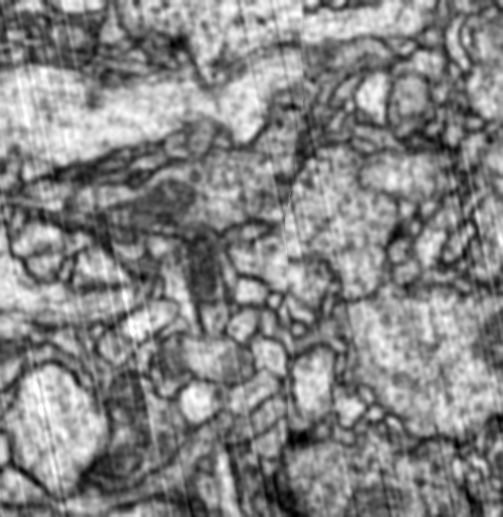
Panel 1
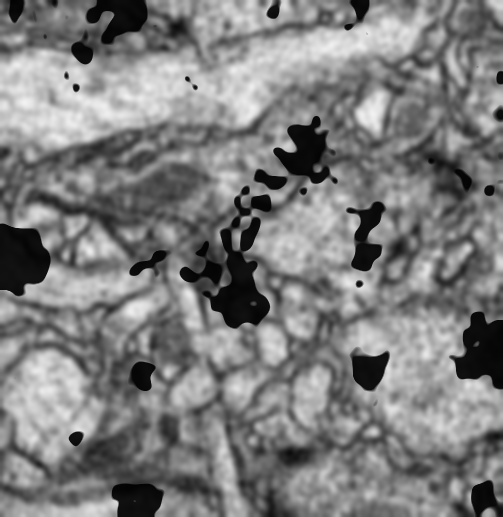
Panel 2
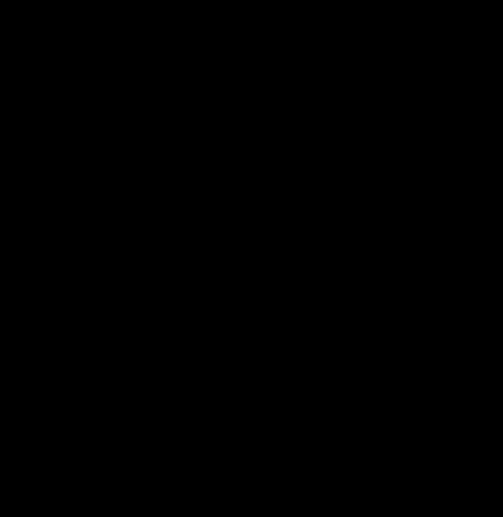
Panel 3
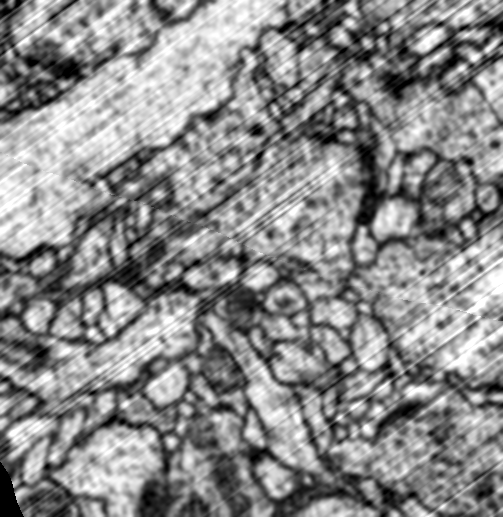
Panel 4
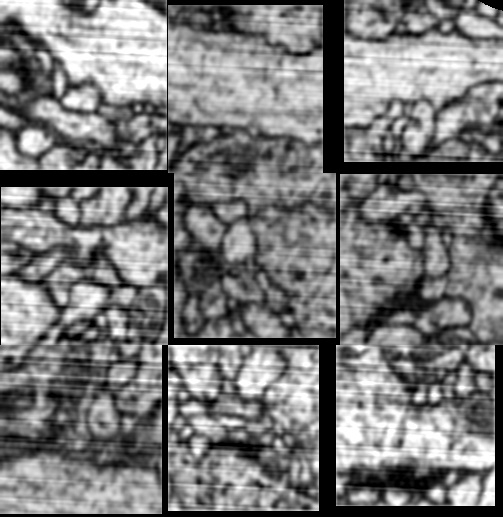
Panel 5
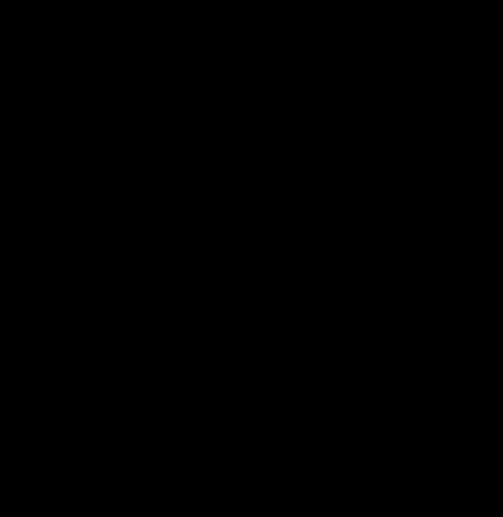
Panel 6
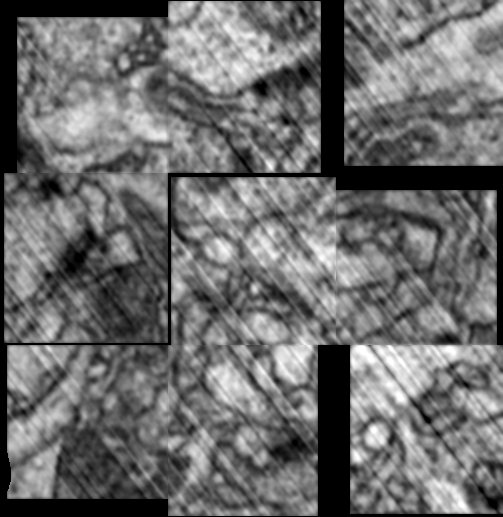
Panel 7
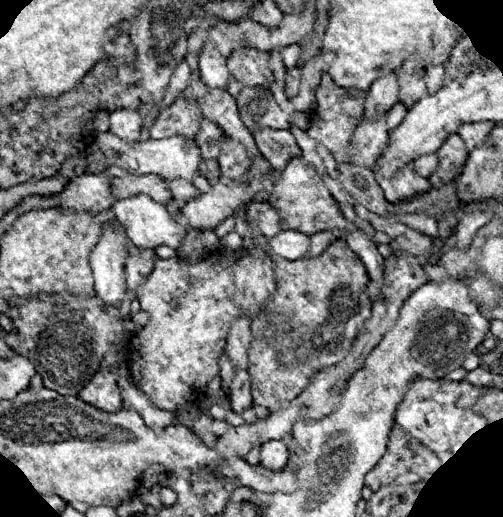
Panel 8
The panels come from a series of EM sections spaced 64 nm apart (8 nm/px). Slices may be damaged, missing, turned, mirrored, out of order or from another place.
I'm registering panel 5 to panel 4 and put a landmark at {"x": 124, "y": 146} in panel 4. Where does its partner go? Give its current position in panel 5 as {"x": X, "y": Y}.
{"x": 224, "y": 112}

